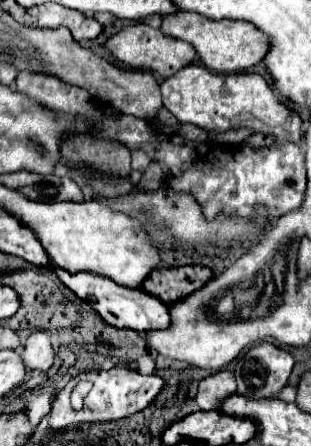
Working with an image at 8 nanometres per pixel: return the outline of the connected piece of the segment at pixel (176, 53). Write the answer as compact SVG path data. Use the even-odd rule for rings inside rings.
M133 24L133 26L125 26L119 34L115 34L113 38L107 40L105 48L123 64L127 64L129 68L137 68L137 70L151 70L165 76L177 74L181 68L193 64L197 60L197 52L191 44L165 36L161 30L151 28L149 24Z

